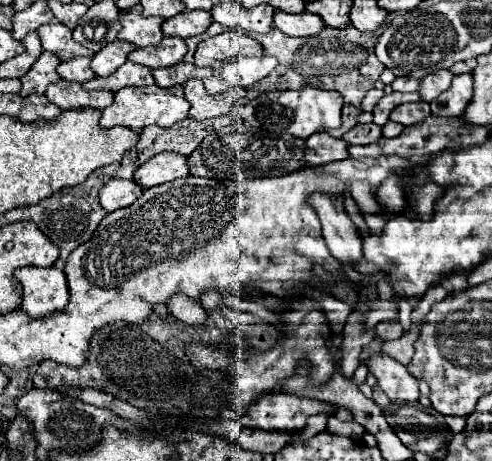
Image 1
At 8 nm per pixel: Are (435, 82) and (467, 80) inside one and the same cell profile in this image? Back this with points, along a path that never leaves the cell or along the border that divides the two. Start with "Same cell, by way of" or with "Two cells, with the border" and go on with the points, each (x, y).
Two cells, with the border (429, 102), (434, 101), (441, 93), (443, 93), (443, 91), (447, 91), (447, 89), (451, 87), (453, 79), (456, 76)

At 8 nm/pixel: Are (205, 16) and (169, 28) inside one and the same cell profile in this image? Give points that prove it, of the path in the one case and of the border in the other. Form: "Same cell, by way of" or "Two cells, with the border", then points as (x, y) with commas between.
Same cell, by way of (174, 20)

